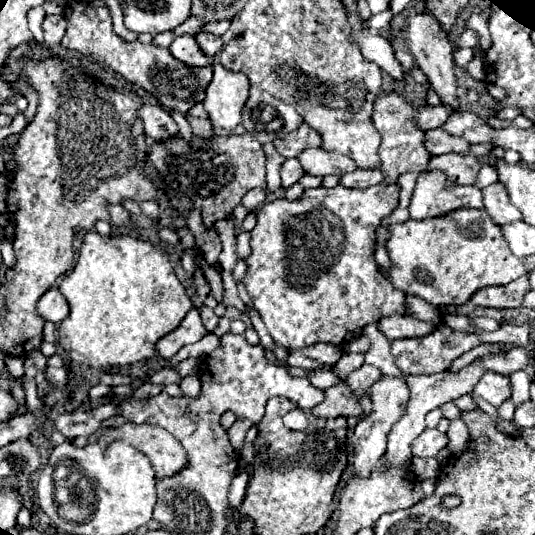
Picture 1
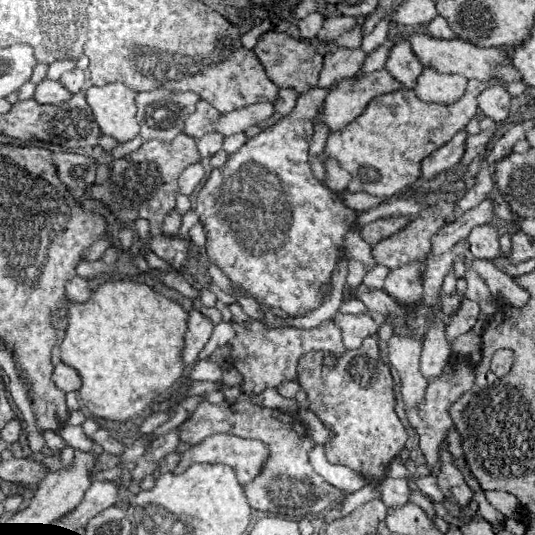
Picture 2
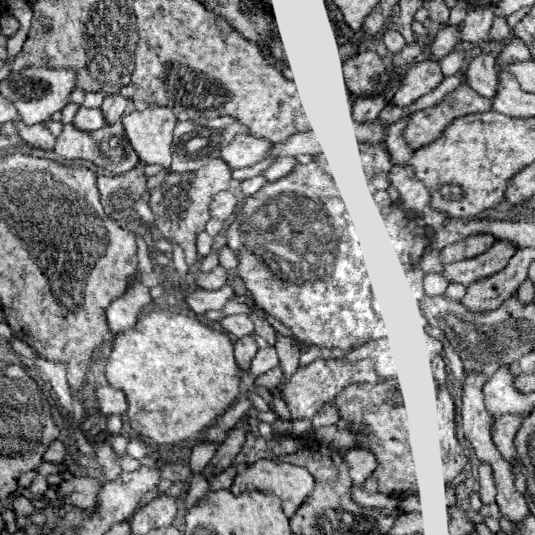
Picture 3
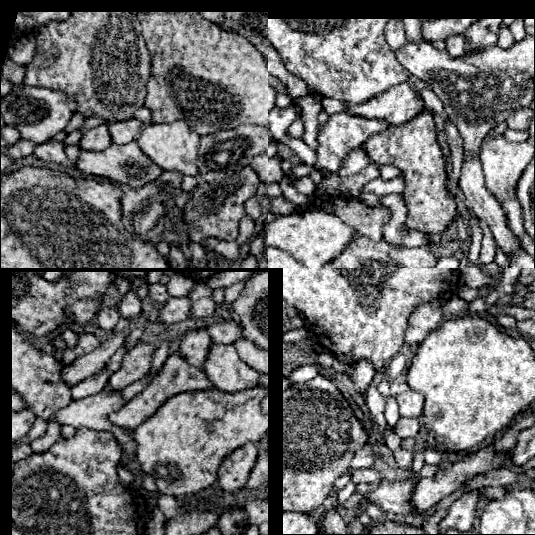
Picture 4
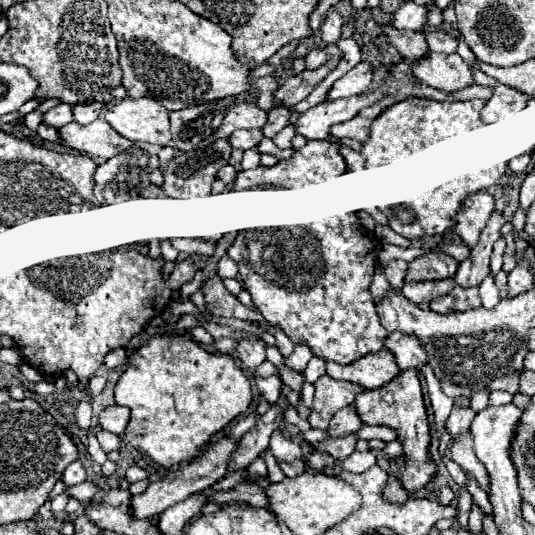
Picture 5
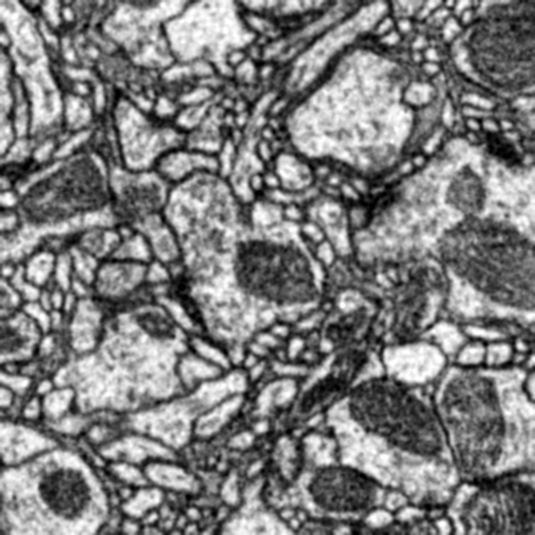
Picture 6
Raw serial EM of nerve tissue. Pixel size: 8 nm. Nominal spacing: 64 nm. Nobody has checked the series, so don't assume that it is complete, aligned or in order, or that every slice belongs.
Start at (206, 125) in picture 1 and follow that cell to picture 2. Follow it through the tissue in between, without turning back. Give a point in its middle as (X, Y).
(122, 151)

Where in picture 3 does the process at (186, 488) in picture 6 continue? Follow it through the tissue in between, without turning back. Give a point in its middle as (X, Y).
(481, 77)

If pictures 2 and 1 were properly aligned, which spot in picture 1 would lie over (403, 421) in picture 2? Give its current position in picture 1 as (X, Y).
(331, 507)

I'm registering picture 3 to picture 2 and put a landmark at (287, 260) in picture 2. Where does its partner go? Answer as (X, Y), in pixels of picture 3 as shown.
(329, 288)

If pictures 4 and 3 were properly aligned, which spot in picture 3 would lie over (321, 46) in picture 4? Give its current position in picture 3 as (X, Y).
(306, 294)

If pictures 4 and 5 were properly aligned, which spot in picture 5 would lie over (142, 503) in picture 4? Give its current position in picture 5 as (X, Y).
(379, 245)

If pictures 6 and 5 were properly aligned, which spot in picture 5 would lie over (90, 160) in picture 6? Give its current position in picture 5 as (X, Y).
(453, 383)

